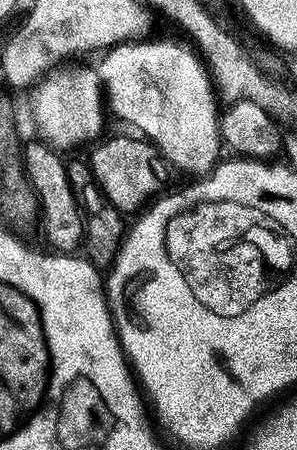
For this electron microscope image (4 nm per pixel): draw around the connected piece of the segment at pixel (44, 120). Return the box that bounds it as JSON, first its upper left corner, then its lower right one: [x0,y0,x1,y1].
[35,68,106,147]

